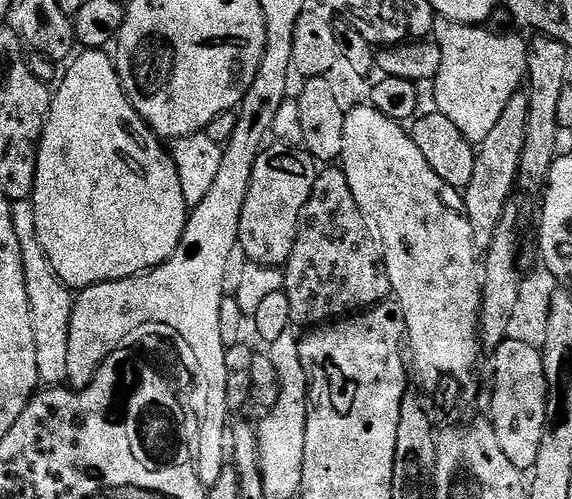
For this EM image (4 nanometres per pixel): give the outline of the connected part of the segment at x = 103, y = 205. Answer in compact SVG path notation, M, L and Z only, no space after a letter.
M86 49L83 55L71 65L61 76L56 90L50 100L50 115L46 119L46 128L40 141L38 160L36 161L36 185L32 202L36 213L36 237L40 241L40 249L44 249L44 257L52 261L52 269L60 277L65 287L71 289L85 289L95 287L98 283L110 283L113 279L130 279L134 275L140 275L159 267L164 261L176 253L176 249L182 240L182 234L186 228L188 208L184 201L184 189L180 189L180 173L176 173L173 154L164 148L163 140L151 131L136 113L136 109L130 103L130 98L124 93L122 82L118 76L118 69L113 58L106 56L102 49Z

